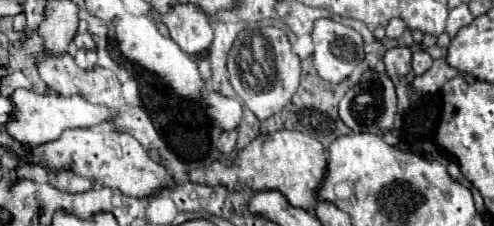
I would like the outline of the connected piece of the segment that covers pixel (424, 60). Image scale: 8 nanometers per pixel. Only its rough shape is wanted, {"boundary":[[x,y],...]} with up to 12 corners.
{"boundary":[[422,48],[414,50],[412,70],[424,74],[432,66],[432,58]]}

